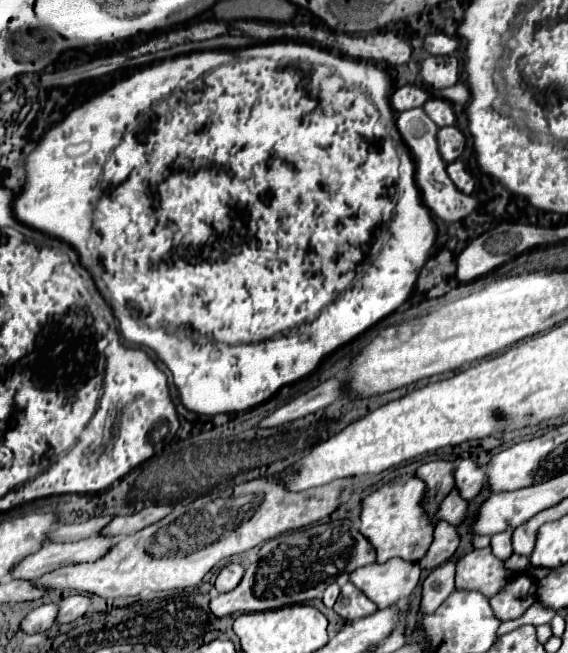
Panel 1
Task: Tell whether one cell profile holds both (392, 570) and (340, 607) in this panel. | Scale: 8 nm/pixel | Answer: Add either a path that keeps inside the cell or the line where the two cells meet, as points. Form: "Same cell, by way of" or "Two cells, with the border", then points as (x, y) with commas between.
Two cells, with the border (350, 581), (356, 588), (364, 592), (372, 602), (375, 602), (379, 609)

